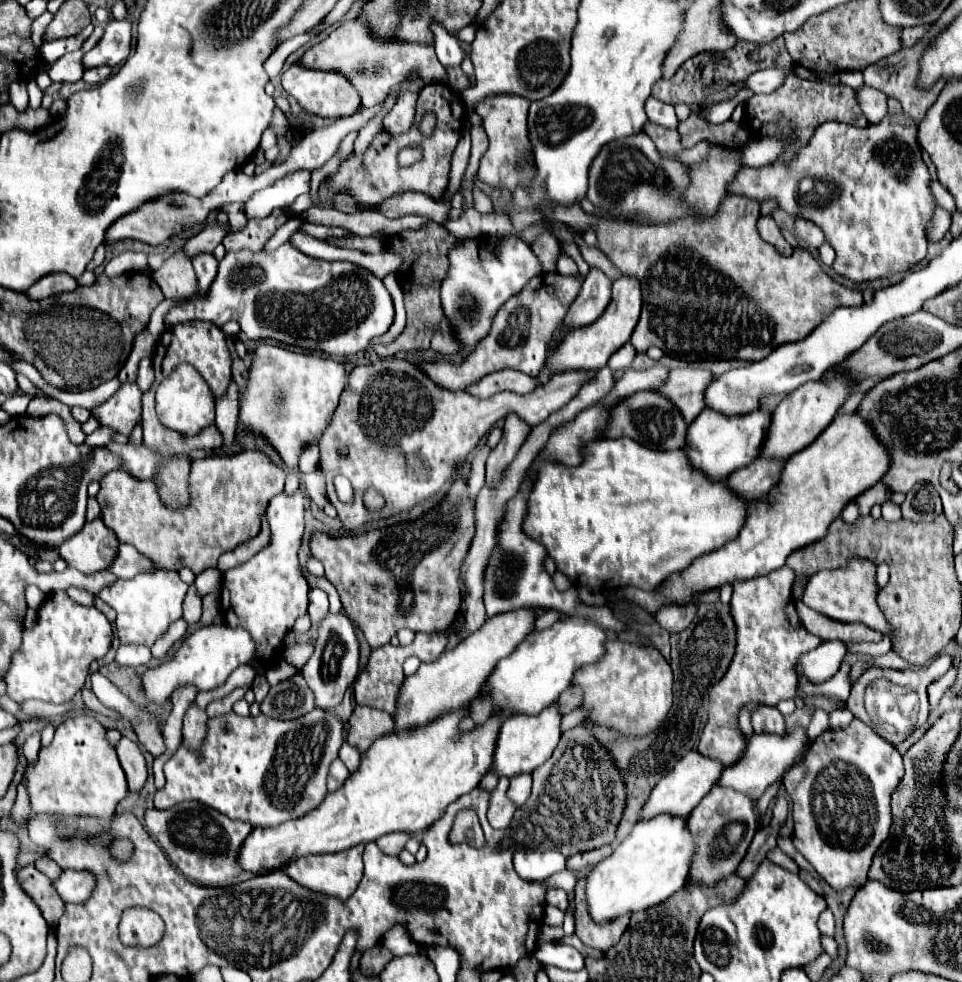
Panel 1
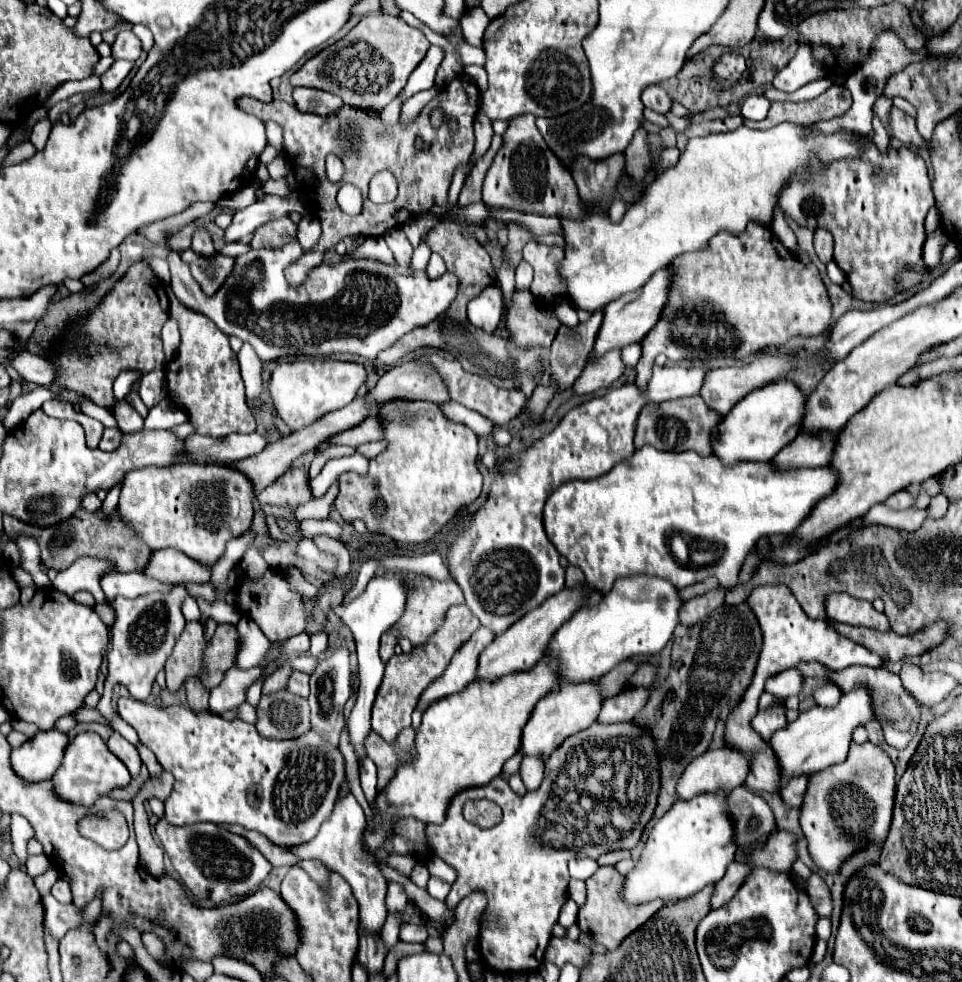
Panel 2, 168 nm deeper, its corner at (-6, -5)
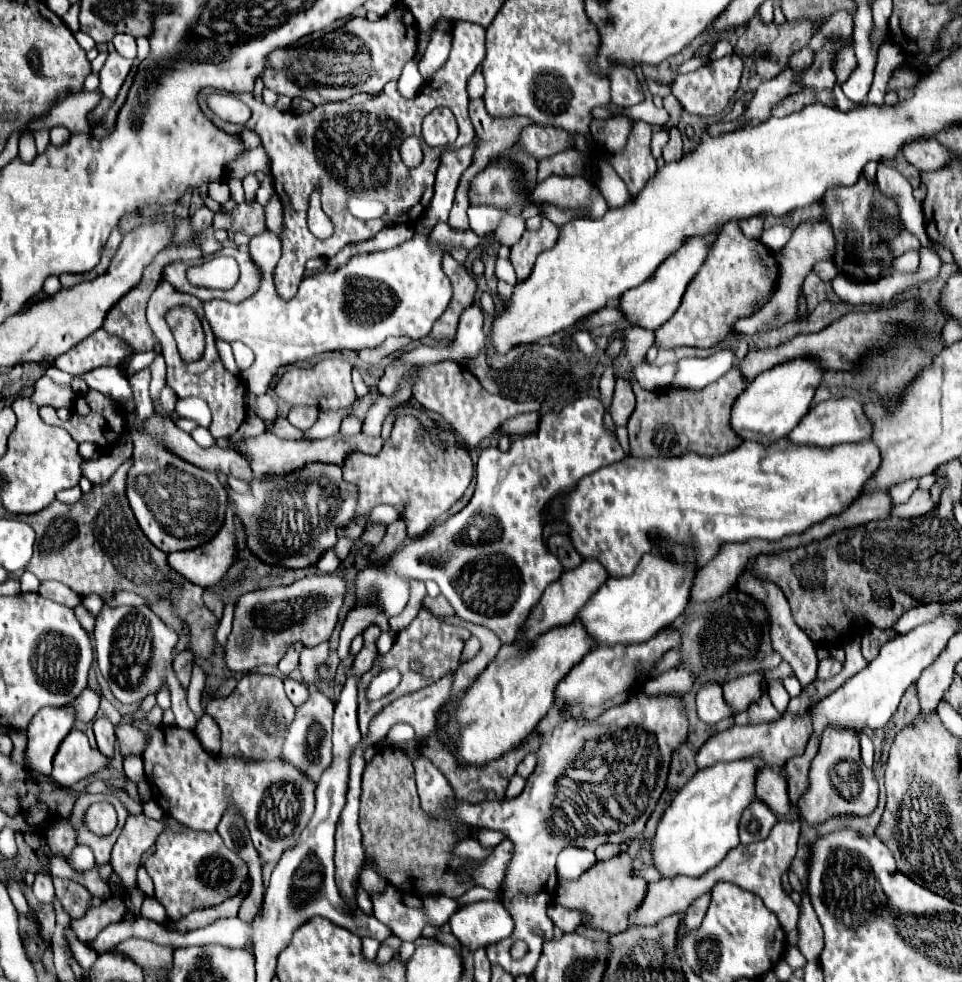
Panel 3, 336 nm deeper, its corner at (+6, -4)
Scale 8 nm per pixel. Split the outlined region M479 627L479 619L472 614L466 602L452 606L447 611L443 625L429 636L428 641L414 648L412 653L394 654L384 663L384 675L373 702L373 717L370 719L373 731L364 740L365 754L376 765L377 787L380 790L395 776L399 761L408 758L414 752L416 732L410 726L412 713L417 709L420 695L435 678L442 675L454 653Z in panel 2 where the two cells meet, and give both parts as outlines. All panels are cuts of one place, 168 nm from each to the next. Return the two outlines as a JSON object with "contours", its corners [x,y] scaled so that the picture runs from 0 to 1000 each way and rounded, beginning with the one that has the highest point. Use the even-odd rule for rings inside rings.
{"contours":[[[[484,613],[470,617],[465,622],[460,636],[446,648],[445,653],[430,660],[428,665],[410,666],[399,675],[399,687],[388,715],[388,730],[385,732],[388,744],[394,747],[395,752],[404,757],[411,756],[417,743],[426,741],[428,726],[433,722],[437,708],[452,690],[459,687],[472,665],[498,638],[498,630],[491,625]]],[[[427,740],[419,742],[411,756],[404,757],[387,744],[378,754],[379,768],[391,779],[392,801],[395,804],[398,804],[411,790],[415,775],[424,772],[430,766],[431,746]]]]}

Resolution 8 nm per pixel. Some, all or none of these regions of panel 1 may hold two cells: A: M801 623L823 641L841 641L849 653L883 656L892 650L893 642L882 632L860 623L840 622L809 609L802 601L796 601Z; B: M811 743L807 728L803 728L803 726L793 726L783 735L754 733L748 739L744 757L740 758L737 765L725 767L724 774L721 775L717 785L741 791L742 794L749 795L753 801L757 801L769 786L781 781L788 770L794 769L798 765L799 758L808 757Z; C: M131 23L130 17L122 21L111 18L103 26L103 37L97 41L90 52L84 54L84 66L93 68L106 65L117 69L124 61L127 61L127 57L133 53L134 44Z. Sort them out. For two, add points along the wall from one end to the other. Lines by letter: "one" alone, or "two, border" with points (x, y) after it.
A: two, border (884, 637), (879, 641), (855, 642), (848, 640), (844, 643)
B: one
C: one

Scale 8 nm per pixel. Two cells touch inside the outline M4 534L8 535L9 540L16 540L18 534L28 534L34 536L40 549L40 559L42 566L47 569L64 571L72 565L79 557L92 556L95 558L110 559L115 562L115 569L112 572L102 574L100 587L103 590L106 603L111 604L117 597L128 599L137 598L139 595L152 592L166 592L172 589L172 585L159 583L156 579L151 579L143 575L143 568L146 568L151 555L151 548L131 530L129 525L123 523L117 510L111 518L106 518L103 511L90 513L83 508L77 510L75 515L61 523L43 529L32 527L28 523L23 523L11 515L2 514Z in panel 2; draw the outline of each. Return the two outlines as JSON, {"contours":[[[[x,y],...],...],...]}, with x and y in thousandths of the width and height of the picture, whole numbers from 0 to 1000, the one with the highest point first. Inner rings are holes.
{"contours":[[[[83,517],[73,529],[45,539],[33,537],[29,533],[24,533],[24,531],[6,523],[2,523],[2,532],[4,544],[8,545],[11,551],[16,552],[19,544],[27,543],[30,546],[35,546],[42,559],[44,576],[62,582],[71,579],[82,567],[96,566],[114,569],[115,572],[120,572],[119,582],[148,584],[158,562],[157,558],[140,544],[140,541],[136,540],[134,535],[128,533],[122,519],[115,527],[110,527],[106,519],[94,522]]],[[[110,582],[104,590],[104,598],[107,601],[110,614],[115,615],[122,608],[133,610],[142,609],[144,606],[158,603],[173,603],[179,600],[179,596],[165,594],[143,582]]]]}

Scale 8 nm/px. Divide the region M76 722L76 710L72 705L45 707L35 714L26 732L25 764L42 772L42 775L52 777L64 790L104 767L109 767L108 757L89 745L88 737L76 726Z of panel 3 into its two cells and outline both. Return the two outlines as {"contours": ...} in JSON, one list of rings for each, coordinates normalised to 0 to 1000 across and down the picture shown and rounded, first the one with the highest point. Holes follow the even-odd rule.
{"contours":[[[[75,718],[47,720],[36,727],[28,741],[25,776],[44,789],[52,791],[57,767],[63,755],[79,739],[79,723]]],[[[78,739],[70,751],[63,755],[54,777],[54,791],[59,797],[71,804],[71,801],[99,788],[108,781],[113,781],[112,771],[102,763],[93,759],[91,751]]]]}

